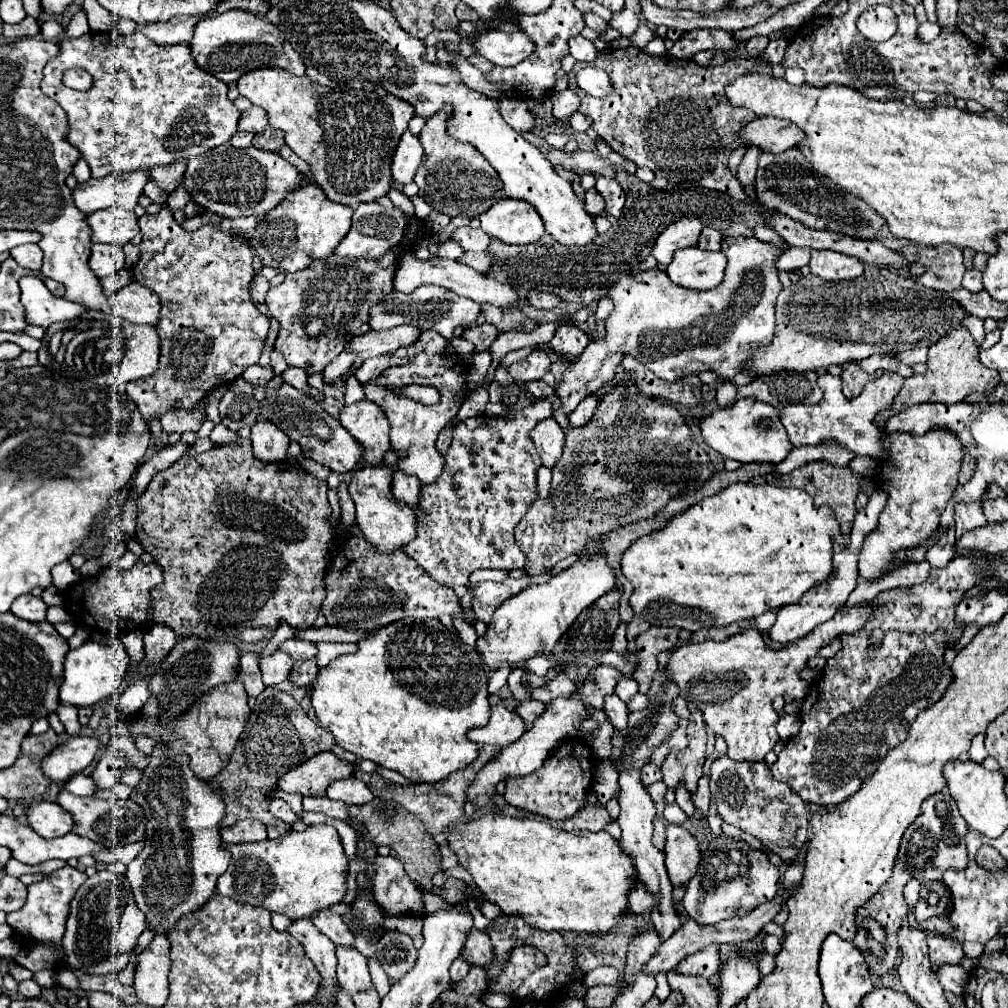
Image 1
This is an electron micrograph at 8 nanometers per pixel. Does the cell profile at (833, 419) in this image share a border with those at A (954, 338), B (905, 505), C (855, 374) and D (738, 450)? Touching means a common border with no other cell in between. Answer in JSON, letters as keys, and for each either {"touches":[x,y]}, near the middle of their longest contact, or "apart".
{"A":{"touches":[890,407]},"B":{"touches":[890,460]},"C":{"touches":[861,390]},"D":{"touches":[784,428]}}

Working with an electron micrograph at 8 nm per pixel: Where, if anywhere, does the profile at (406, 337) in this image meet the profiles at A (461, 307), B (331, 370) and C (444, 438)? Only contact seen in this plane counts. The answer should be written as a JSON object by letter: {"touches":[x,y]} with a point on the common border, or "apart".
{"A":{"touches":[398,325]},"B":{"touches":[351,351]},"C":"apart"}

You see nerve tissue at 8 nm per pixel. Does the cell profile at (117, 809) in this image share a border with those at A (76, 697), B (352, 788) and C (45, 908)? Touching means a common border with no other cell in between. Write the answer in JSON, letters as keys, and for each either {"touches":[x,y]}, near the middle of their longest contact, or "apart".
{"A":"apart","B":"apart","C":"apart"}

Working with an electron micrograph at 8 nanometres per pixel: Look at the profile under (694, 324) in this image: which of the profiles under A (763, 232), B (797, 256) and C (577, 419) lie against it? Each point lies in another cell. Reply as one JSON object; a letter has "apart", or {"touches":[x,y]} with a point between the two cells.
{"A":{"touches":[769,242]},"B":{"touches":[776,260]},"C":{"touches":[579,404]}}

